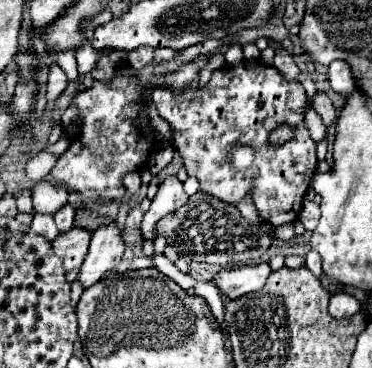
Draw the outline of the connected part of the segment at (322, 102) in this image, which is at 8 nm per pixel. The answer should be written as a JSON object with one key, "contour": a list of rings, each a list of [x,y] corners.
{"contour":[[[317,88],[315,96],[313,96],[313,100],[311,100],[311,106],[313,106],[313,108],[315,108],[315,112],[323,118],[325,126],[331,126],[331,124],[335,122],[335,118],[337,118],[337,110],[333,108],[333,104],[331,104],[329,96],[327,96],[321,88]]]}

